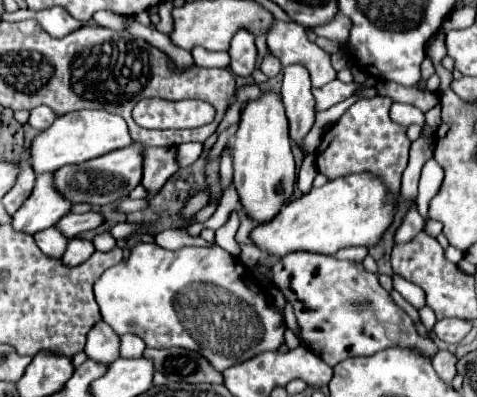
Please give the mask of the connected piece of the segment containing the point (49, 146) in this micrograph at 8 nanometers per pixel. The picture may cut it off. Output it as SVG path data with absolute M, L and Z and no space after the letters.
M72 111L66 115L60 115L54 125L46 131L42 131L32 141L32 169L36 173L48 173L54 169L60 169L64 165L76 165L90 161L94 157L100 157L104 153L122 149L132 143L132 137L128 133L128 125L122 117L112 115L108 111Z

